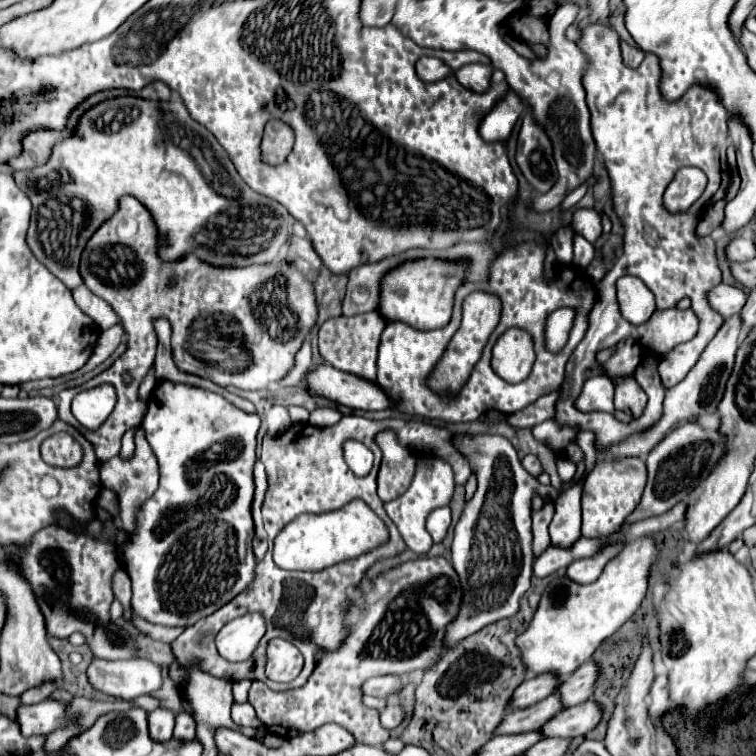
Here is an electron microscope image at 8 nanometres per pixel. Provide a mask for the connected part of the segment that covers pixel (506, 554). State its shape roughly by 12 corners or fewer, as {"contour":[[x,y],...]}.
{"contour":[[459,435],[479,487],[455,525],[463,599],[445,649],[513,617],[533,575],[531,495],[503,435]]}

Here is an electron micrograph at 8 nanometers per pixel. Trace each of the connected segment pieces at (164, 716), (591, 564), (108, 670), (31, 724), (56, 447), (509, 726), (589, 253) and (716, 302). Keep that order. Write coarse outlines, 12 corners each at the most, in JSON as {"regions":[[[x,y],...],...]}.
{"regions":[[[165,707],[149,713],[155,741],[173,737],[175,715]],[[607,543],[593,557],[577,559],[567,575],[593,583],[625,543]],[[93,659],[93,687],[119,699],[161,689],[151,659]],[[67,705],[17,707],[23,735],[47,735],[67,721]],[[69,433],[41,443],[41,457],[53,467],[75,467],[81,445]],[[549,695],[537,705],[509,711],[495,735],[539,731],[561,711]],[[581,235],[573,239],[573,263],[587,267],[595,257],[593,245]],[[719,283],[707,293],[711,309],[731,317],[747,295],[735,285]]]}

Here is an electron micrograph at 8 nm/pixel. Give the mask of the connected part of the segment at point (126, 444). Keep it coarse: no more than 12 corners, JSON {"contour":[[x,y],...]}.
{"contour":[[135,429],[123,435],[121,459],[133,455]]}

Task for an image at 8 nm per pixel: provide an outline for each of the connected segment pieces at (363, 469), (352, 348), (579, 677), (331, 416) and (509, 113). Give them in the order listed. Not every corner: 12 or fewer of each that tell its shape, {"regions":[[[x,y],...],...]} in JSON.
{"regions":[[[347,439],[345,463],[357,477],[371,471],[371,451]],[[377,311],[319,327],[325,363],[365,381],[377,377],[385,321]],[[595,663],[565,677],[555,693],[567,709],[591,699]],[[335,407],[311,411],[309,423],[331,427],[341,413]],[[513,91],[483,119],[487,143],[507,141],[523,111]]]}

